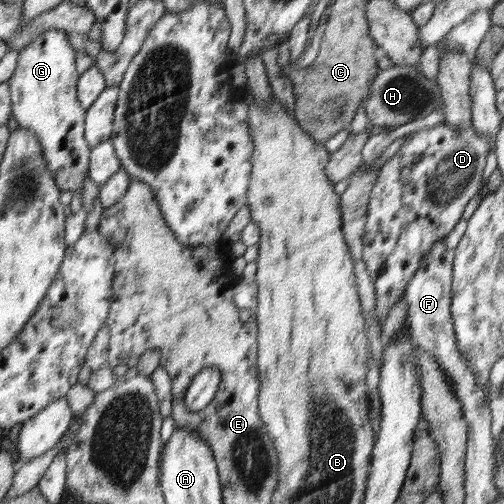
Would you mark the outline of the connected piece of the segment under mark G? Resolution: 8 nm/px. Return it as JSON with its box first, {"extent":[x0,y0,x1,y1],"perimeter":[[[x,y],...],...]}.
{"extent":[8,28,92,192],"perimeter":[[[51,28],[39,34],[26,48],[19,51],[20,56],[14,74],[8,79],[12,100],[12,116],[19,127],[34,131],[40,139],[45,152],[46,163],[53,171],[58,187],[62,192],[70,190],[76,192],[89,177],[89,158],[92,148],[85,139],[85,110],[77,100],[77,82],[80,74],[76,67],[76,51],[67,39],[68,32]]]}

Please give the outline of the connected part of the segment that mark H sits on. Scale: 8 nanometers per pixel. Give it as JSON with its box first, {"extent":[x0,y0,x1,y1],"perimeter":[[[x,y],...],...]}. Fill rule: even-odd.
{"extent":[366,66,442,130],"perimeter":[[[396,66],[379,70],[373,78],[372,92],[366,100],[366,117],[369,125],[378,125],[388,130],[407,122],[423,119],[434,111],[442,109],[442,92],[438,82],[426,79],[419,66]]]}

